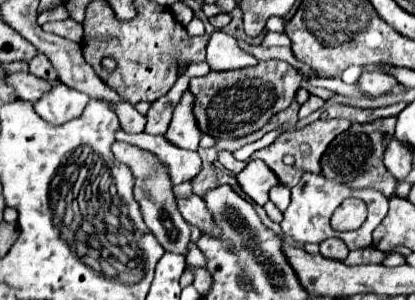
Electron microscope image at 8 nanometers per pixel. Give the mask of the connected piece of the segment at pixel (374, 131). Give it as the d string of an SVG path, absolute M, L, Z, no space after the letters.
M396 116L376 120L370 124L352 124L346 132L336 136L336 140L328 146L328 150L322 156L322 174L328 180L342 182L350 188L374 188L382 192L384 196L392 196L396 190L394 176L384 168L382 154L390 140L394 138L394 126Z

